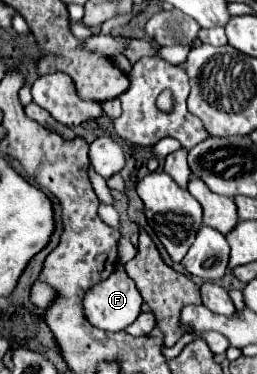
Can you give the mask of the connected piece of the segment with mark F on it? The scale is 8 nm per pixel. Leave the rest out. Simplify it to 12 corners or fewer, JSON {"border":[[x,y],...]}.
{"border":[[122,265],[84,299],[86,319],[122,331],[142,297]]}

